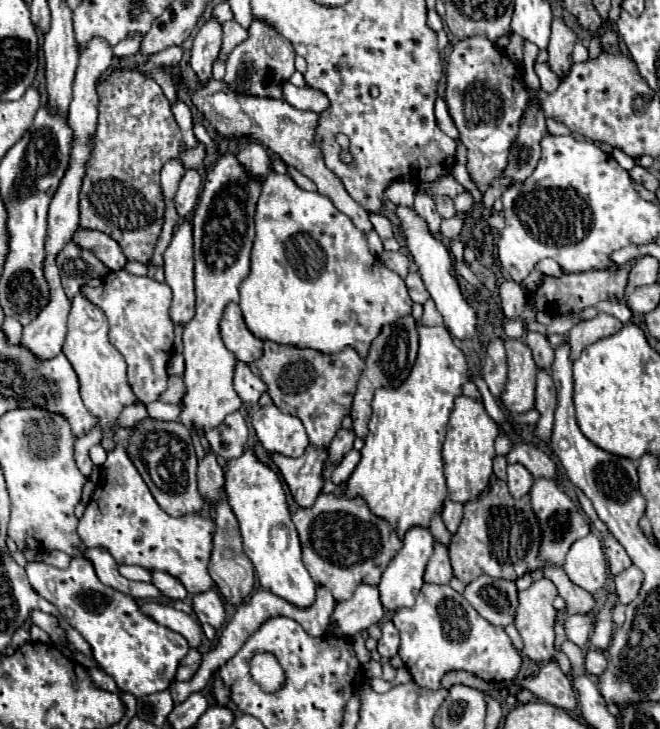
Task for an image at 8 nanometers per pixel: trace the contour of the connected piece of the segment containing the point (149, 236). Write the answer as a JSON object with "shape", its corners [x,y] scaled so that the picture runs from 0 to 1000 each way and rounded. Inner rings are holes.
{"shape":[[[176,93],[161,102],[148,118],[148,173],[139,187],[139,206],[130,222],[130,239],[124,244],[121,258],[121,313],[127,316],[152,316],[167,326],[185,335],[194,357],[206,357],[215,362],[227,362],[236,332],[248,307],[248,274],[242,258],[242,233],[255,219],[270,217],[279,230],[306,230],[312,200],[300,198],[294,203],[282,203],[276,198],[276,181],[264,165],[258,143],[245,126],[245,121],[230,110],[215,104],[212,99],[194,93]]]}

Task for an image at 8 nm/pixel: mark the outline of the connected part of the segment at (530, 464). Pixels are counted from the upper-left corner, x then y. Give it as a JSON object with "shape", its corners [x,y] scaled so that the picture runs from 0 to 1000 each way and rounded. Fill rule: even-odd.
{"shape":[[[776,609],[776,617],[767,623],[770,636],[776,634],[788,634],[791,639],[800,642],[800,647],[809,656],[821,656],[821,653],[845,653],[845,642],[836,634],[833,626],[827,626],[821,617],[815,617],[806,609]]]}

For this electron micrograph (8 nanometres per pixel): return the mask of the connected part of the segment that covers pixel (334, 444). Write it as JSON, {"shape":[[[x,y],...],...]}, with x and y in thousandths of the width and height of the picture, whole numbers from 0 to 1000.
{"shape":[[[515,587],[512,593],[509,593],[509,598],[506,598],[506,604],[500,606],[500,626],[497,626],[497,631],[494,631],[494,639],[497,636],[506,636],[506,634],[515,634],[530,617],[533,617],[533,609],[536,609],[536,601],[539,601],[539,595],[536,595],[536,590],[521,590],[521,587]]]}

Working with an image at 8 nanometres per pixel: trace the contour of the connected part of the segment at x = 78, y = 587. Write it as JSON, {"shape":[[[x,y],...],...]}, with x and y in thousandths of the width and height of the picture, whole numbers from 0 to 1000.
{"shape":[[[121,749],[118,754],[121,763],[112,763],[100,782],[70,776],[67,771],[39,774],[42,798],[133,878],[142,892],[142,905],[176,933],[182,947],[191,947],[206,957],[252,947],[264,933],[273,905],[288,892],[279,872],[221,845],[197,815],[158,804],[148,796],[139,771],[130,765],[130,749]]]}

